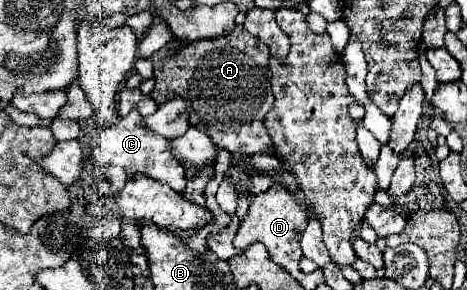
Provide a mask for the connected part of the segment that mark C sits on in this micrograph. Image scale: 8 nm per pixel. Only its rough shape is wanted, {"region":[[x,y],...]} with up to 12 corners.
{"region":[[137,110],[93,128],[95,166],[113,194],[131,174],[181,192],[185,168],[171,140]]}

